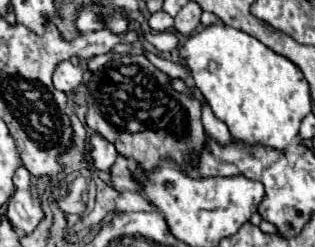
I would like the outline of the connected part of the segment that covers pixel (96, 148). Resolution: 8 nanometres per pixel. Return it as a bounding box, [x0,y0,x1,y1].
[88,134,118,174]

